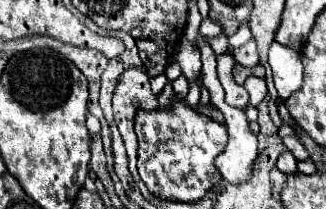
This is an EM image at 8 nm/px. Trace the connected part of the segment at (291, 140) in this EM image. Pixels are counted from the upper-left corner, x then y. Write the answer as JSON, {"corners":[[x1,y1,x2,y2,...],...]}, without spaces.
{"corners":[[282,125,282,127,280,127,280,131,278,131,278,135,282,137,282,141,284,141,286,149,296,157,296,161,304,161,304,159,308,159,308,153,306,153,304,145,300,143,298,135,294,133,294,129,292,129,290,125]]}

